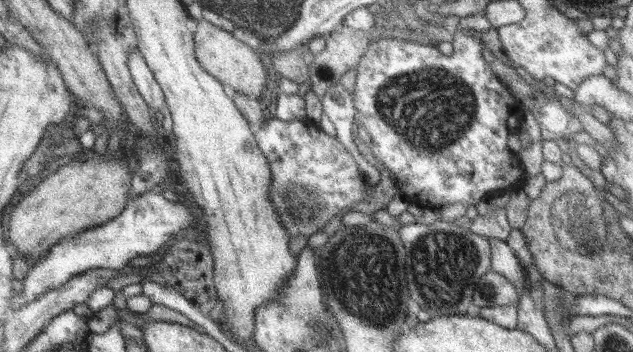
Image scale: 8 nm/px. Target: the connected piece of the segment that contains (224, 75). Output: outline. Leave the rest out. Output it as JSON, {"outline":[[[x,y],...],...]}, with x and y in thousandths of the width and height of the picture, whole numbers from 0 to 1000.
{"outline":[[[322,51],[310,63],[308,88],[311,91],[311,168],[316,179],[362,259],[370,256],[412,284],[411,261],[420,233],[420,199],[417,199],[417,182],[411,176],[411,153],[398,142],[387,116],[376,114],[368,94],[344,80]]]}

